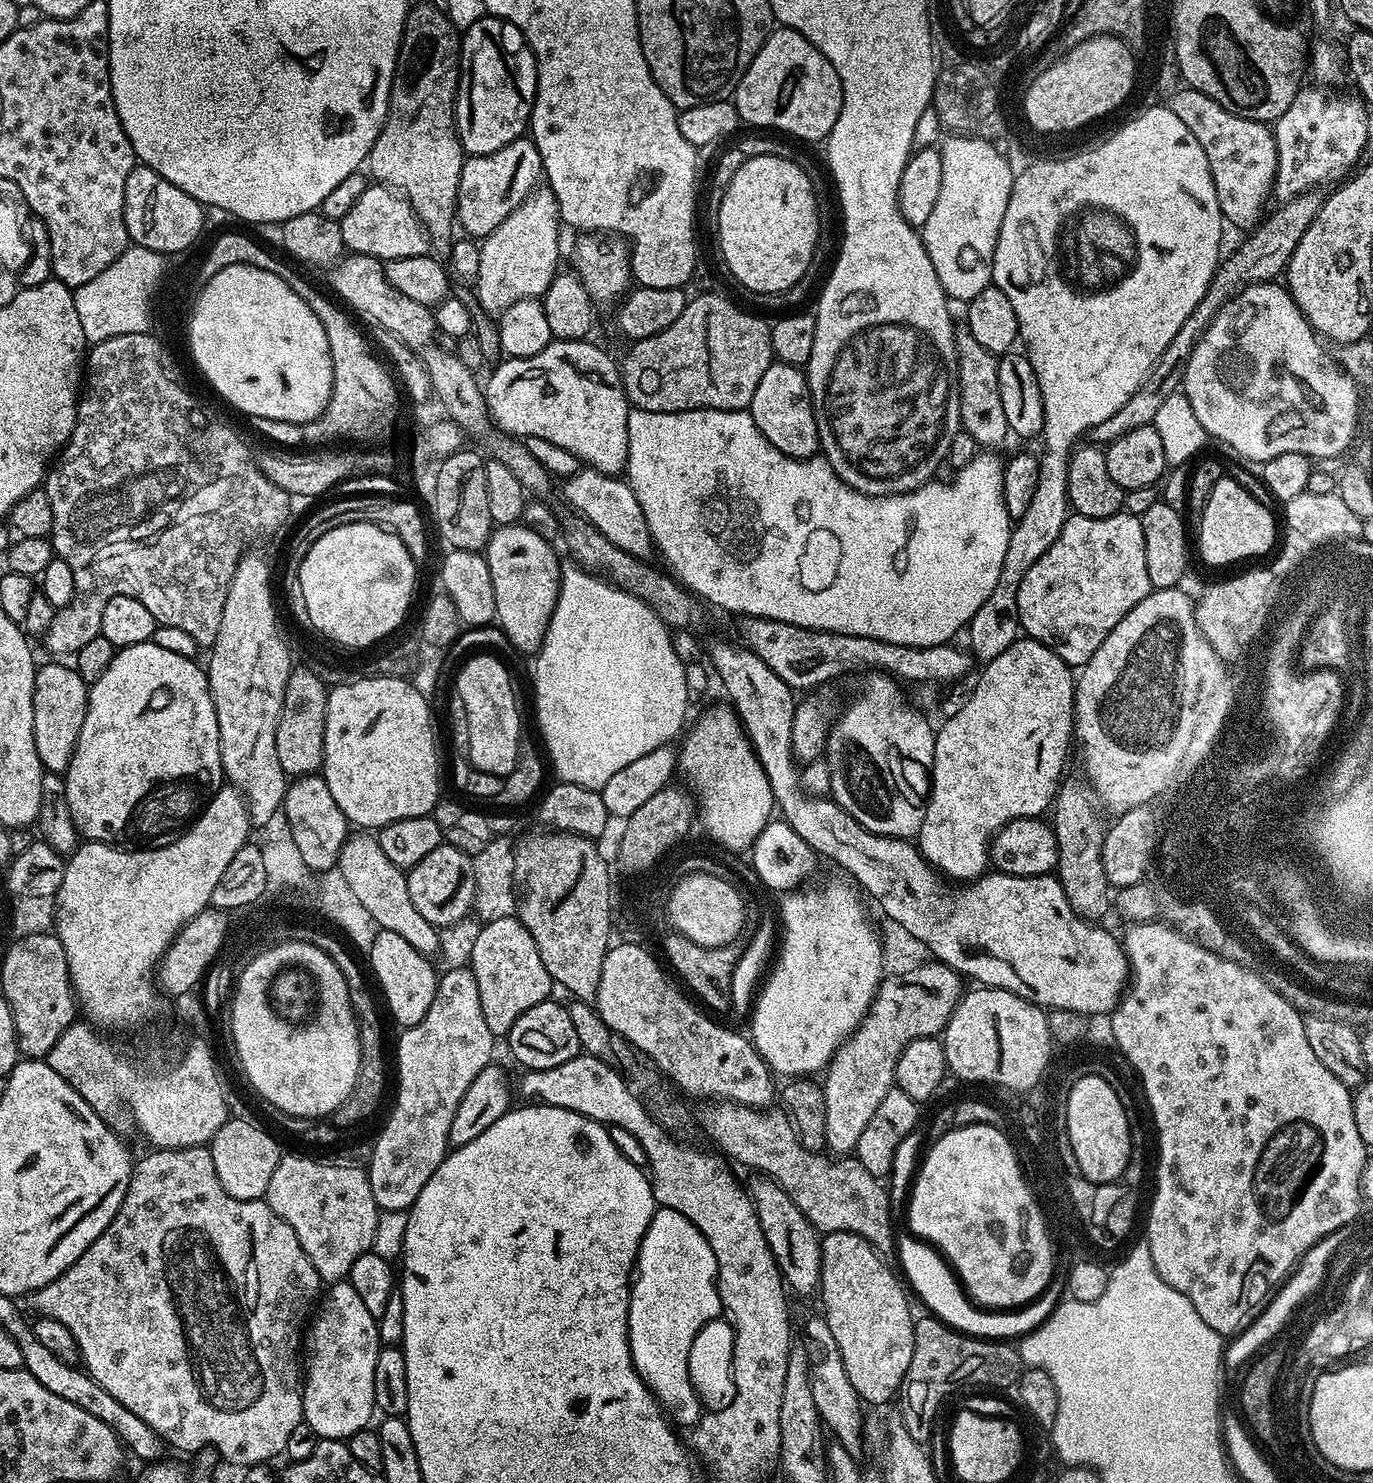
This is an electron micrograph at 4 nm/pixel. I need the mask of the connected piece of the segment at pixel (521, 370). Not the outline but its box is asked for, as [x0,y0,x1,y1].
[484,340,630,476]

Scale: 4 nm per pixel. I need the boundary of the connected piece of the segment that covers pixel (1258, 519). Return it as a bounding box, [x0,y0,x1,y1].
[1198,475,1278,568]

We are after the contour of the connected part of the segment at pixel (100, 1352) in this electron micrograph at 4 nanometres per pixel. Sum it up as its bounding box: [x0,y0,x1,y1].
[26,1146,321,1466]

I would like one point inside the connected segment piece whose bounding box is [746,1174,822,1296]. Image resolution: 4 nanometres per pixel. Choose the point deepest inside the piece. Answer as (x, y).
(794, 1241)

